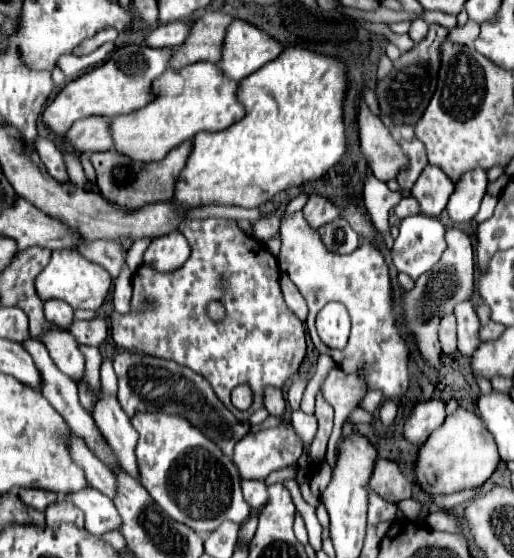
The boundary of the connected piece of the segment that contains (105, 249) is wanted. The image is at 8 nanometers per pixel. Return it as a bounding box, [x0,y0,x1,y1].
[78,240,128,280]

